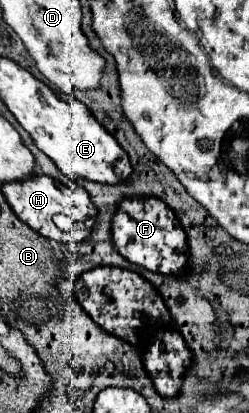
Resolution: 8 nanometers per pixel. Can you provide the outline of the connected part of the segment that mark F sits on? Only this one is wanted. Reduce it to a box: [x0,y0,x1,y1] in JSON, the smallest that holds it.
[112,197,188,273]

